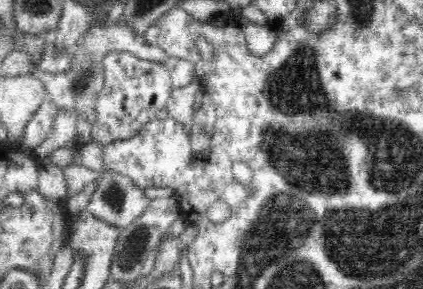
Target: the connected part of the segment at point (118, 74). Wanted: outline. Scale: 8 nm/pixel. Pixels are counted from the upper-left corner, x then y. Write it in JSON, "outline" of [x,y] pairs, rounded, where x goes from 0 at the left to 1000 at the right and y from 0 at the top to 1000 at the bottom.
{"outline":[[[272,176],[246,194],[246,304],[227,346],[227,429],[217,436],[217,474],[239,502],[270,484],[298,484],[326,464],[326,450],[369,412],[369,398],[395,374],[402,339],[404,263],[392,215],[331,204],[296,176]]]}

